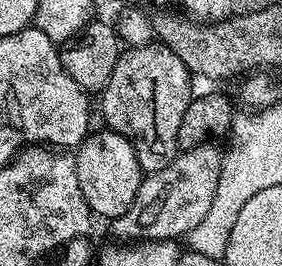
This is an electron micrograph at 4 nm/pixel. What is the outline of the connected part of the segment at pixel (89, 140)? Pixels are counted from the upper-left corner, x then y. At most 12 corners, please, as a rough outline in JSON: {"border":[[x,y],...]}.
{"border":[[93,130],[74,170],[95,216],[126,213],[142,178],[132,142]]}

